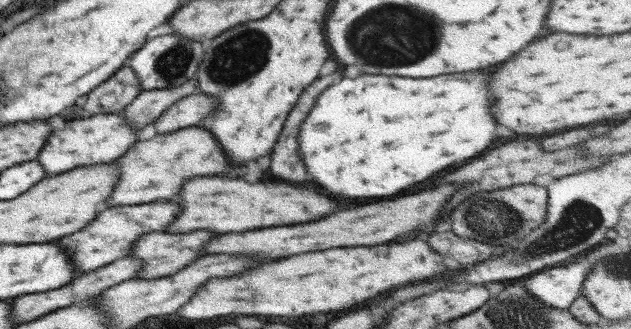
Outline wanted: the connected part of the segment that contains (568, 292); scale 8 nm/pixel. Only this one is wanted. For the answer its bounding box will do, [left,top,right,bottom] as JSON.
[522,256,595,311]

